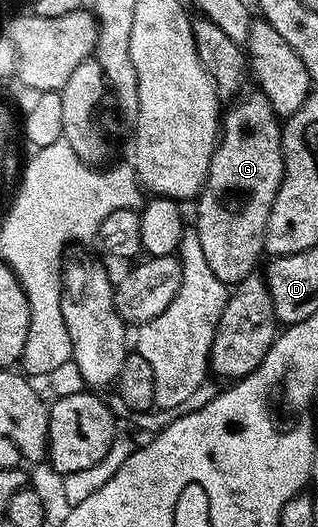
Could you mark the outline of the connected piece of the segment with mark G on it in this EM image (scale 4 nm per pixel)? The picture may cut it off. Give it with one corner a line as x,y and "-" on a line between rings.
259,92
245,93
239,100
227,107
222,118
222,125
216,143
216,150
209,160
209,172
205,176
204,186
195,199
196,219
194,225
198,232
198,240
202,240
202,253
218,280
225,284
241,282
248,274
257,269
256,261
265,253
264,233
266,220
270,216
270,208
274,204
274,196
278,196
278,188
284,175
284,153
282,152
281,119
277,118
270,100

